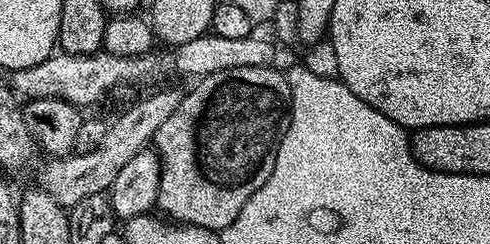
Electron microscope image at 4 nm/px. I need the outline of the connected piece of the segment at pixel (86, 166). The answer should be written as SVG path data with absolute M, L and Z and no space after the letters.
M182 88L161 89L133 102L115 122L108 124L105 139L95 149L87 152L76 151L62 159L44 160L38 184L64 207L81 203L81 199L89 199L89 195L107 193L121 172L121 167L125 167L129 159L144 152L154 142L157 131L168 121L169 115L173 115L173 111L181 107L183 95Z

